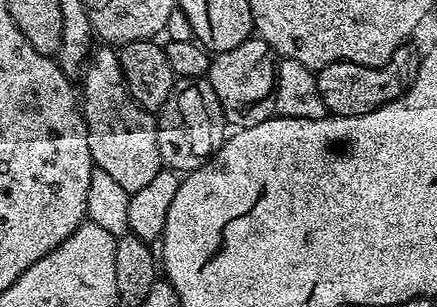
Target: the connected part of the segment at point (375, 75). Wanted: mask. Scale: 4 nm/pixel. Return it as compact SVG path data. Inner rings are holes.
M405 43L384 65L359 65L353 61L335 61L326 67L322 67L316 73L318 91L322 95L322 103L326 103L329 114L333 117L353 117L354 115L366 115L394 99L398 99L412 86L412 80L420 69L421 50L416 50L412 43Z

